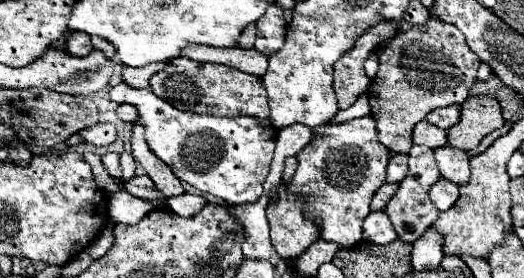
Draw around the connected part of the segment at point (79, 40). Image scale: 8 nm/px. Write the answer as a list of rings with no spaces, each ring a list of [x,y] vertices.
[[[73,32],[67,40],[67,52],[69,54],[75,54],[79,58],[83,58],[85,54],[91,52],[91,38],[89,34],[83,34],[83,32]]]

